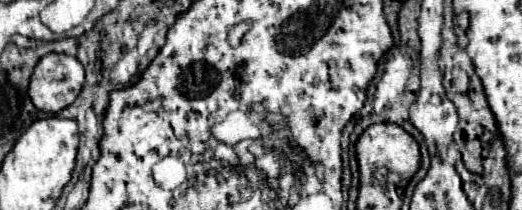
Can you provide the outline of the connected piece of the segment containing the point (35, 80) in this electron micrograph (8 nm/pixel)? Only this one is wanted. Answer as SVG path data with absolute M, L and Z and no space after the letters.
M48 53L30 77L28 95L38 111L58 113L74 103L84 85L84 69L76 57Z

